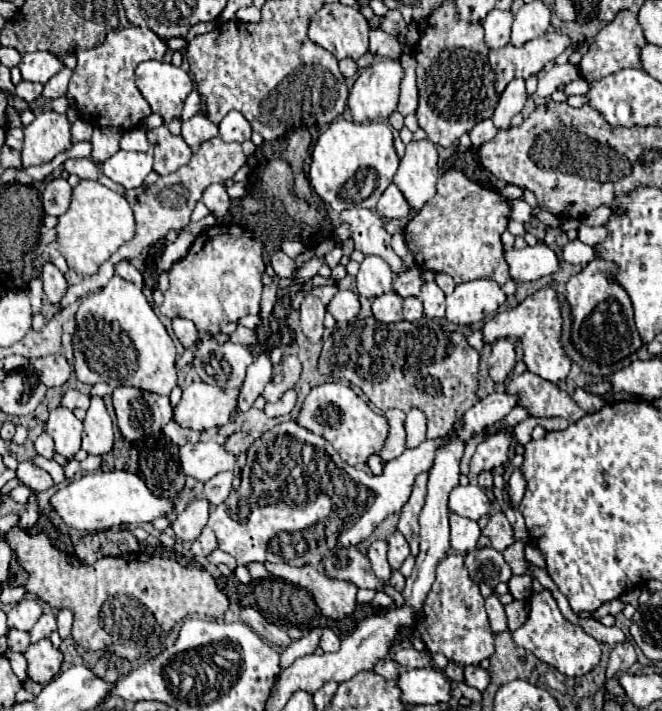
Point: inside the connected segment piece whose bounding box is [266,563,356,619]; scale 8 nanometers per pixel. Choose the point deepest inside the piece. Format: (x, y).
(336, 599)

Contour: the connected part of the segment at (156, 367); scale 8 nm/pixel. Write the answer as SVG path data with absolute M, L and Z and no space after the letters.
M114 275L104 289L88 295L82 301L76 313L76 333L74 333L74 371L78 381L88 385L104 381L112 387L130 385L144 391L170 395L170 391L176 387L174 361L176 361L176 349L170 335L166 333L166 327L154 313L142 289L136 287L134 283L122 279L120 275Z

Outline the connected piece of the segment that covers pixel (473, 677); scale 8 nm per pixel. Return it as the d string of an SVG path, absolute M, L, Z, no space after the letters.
M468 665L464 669L464 675L466 675L466 681L464 683L470 685L470 687L476 687L478 691L484 691L488 687L488 683L490 683L488 669L484 669L480 665Z

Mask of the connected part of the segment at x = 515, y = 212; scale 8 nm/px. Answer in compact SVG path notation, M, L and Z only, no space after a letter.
M522 198L510 201L510 206L510 219L514 219L522 223L530 222L532 220L532 208Z

